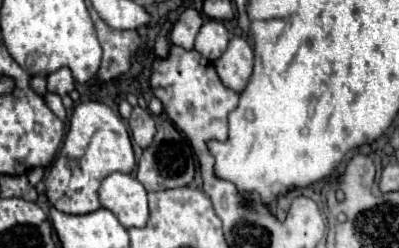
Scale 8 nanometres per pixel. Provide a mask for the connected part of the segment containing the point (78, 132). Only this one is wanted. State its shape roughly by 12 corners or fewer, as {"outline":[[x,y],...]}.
{"outline":[[80,103],[44,175],[64,213],[100,209],[98,187],[136,167],[114,109]]}

